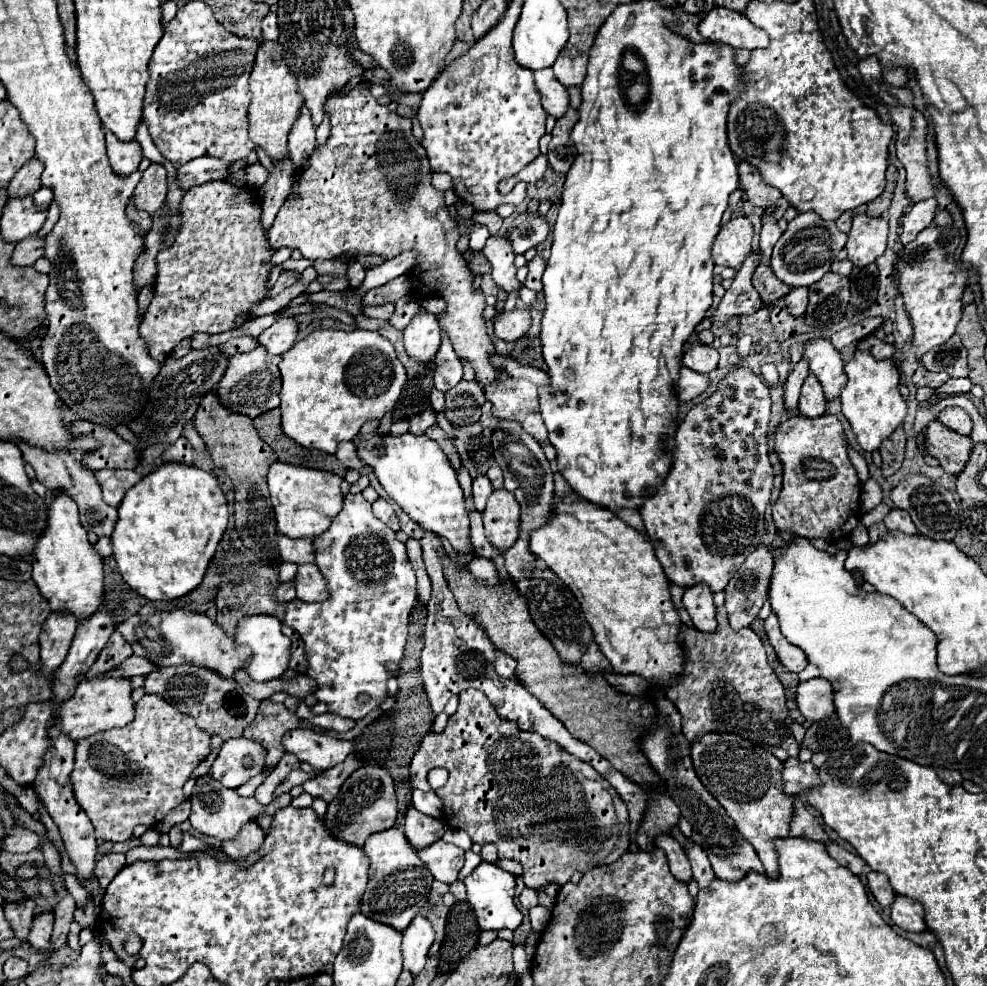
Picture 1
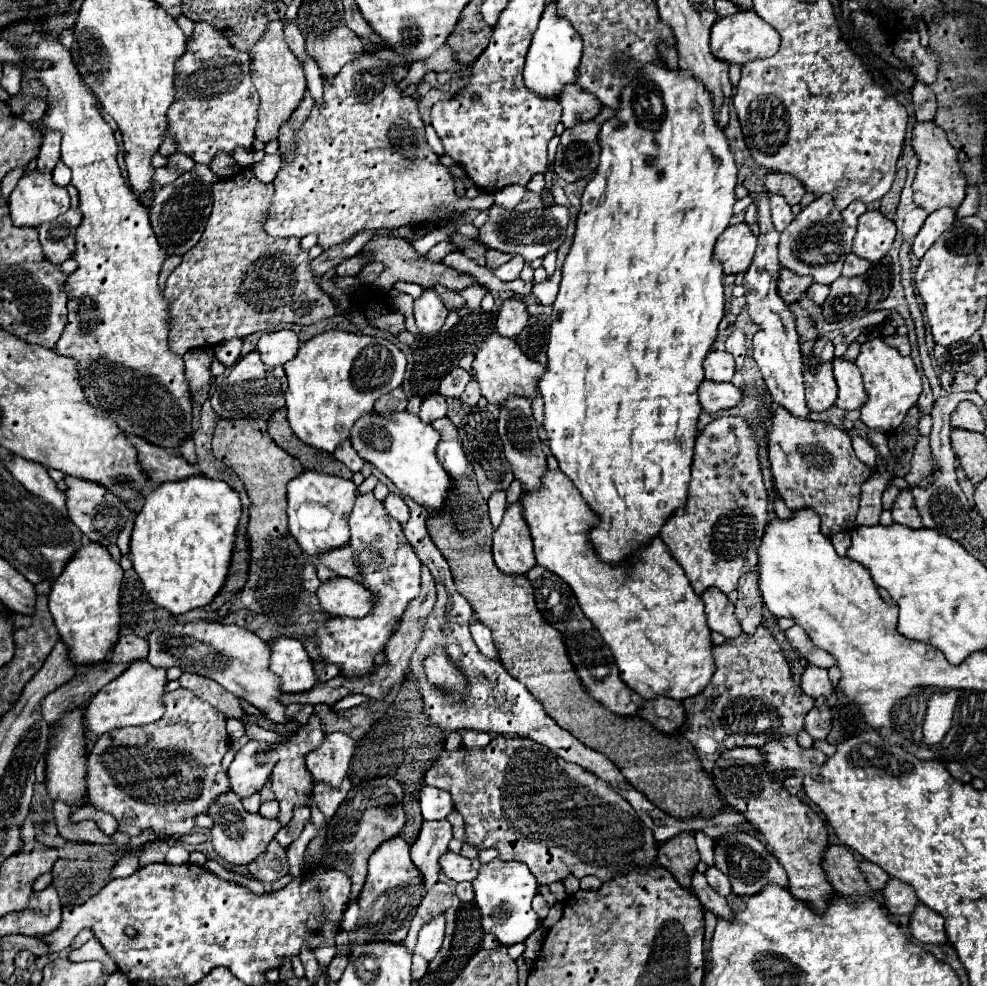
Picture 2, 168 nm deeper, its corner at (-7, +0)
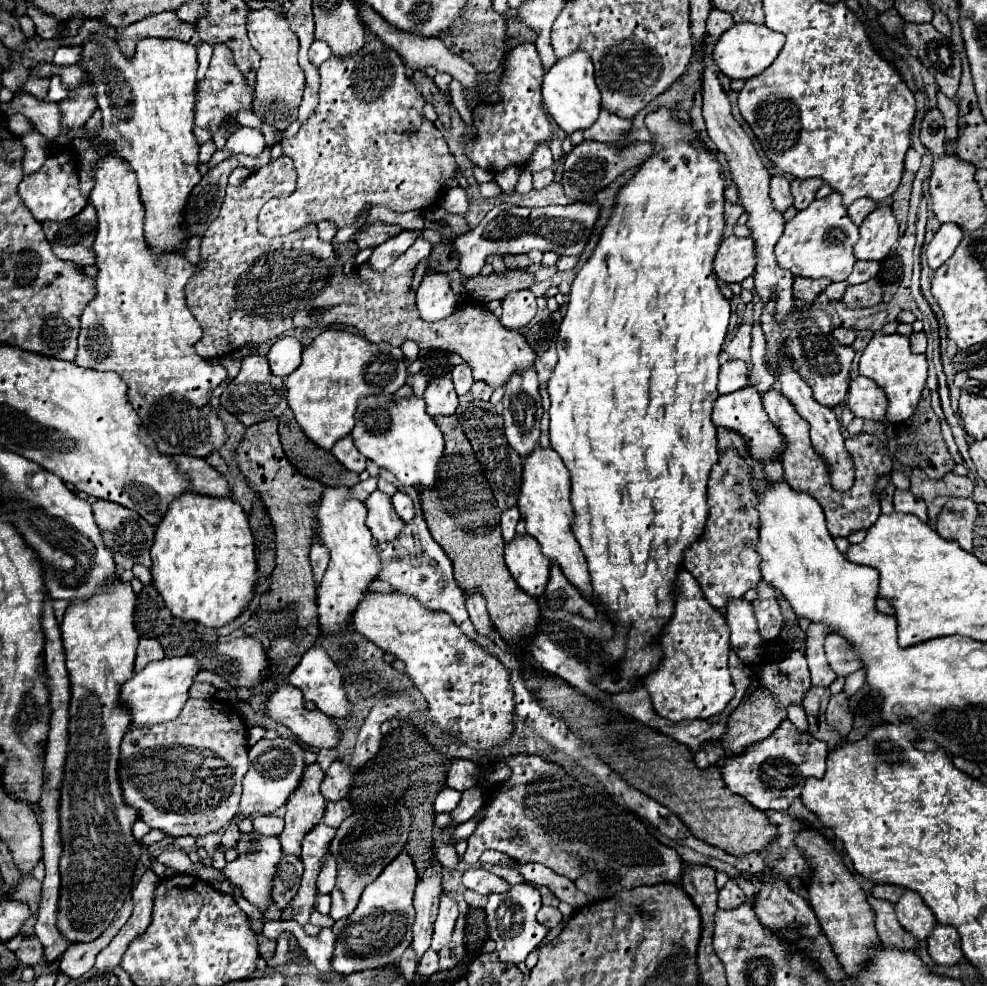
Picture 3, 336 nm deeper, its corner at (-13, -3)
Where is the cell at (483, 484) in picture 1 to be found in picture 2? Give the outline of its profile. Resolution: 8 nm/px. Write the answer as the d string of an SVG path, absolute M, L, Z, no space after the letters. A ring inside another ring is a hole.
M494 492L494 496L488 500L488 508L490 508L490 520L492 526L498 528L506 510L506 494L504 492Z

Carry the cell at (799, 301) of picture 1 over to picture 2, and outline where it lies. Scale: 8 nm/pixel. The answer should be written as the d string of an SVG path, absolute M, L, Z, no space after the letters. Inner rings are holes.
M812 284L812 288L806 292L810 300L814 300L816 304L822 304L826 298L828 298L828 292L830 292L830 286L824 286L824 284Z

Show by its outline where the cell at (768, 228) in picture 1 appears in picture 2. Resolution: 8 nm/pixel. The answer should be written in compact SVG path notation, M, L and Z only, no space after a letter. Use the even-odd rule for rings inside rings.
M772 194L770 196L770 204L772 204L772 222L776 226L778 232L782 232L790 220L792 220L792 212L790 212L790 204L786 202L784 196L780 194Z

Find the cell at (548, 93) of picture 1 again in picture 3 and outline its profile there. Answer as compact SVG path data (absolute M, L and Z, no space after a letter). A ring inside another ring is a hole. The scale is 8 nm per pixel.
M602 109L596 123L588 129L584 129L584 139L594 139L594 141L602 141L602 143L620 143L626 145L626 141L620 139L620 133L630 131L632 121L630 119L622 119L612 115L610 111Z

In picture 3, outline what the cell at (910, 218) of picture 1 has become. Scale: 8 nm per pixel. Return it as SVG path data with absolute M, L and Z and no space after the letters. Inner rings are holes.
M956 223L940 225L940 229L934 233L934 237L926 249L926 259L928 259L930 269L938 269L954 253L962 235L964 235L964 231Z

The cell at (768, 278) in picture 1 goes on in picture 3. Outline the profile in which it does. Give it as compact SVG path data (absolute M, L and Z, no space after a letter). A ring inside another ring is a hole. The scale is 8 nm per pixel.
M794 277L794 299L796 301L814 301L830 283L832 283L830 279Z

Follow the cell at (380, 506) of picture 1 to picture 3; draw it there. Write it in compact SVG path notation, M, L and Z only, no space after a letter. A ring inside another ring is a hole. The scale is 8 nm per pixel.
M396 491L394 497L392 497L392 503L394 503L394 509L400 515L400 519L408 523L412 519L412 515L414 515L414 503L412 503L412 499L406 493Z

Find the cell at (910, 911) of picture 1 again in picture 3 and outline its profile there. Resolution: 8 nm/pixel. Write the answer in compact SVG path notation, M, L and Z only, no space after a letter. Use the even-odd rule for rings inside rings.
M936 923L928 937L928 953L940 965L954 965L962 959L960 937L952 925Z

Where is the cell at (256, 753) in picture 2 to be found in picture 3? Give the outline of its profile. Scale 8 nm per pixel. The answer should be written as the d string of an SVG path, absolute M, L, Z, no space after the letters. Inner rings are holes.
M260 739L254 747L250 747L250 769L244 775L242 781L242 801L240 801L240 815L232 819L234 823L244 819L244 817L254 817L254 815L268 815L274 813L280 805L286 803L288 795L298 787L302 769L304 769L304 759L302 759L302 745L290 739Z

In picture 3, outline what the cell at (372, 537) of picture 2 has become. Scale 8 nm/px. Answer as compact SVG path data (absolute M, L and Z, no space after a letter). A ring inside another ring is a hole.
M376 489L364 503L368 509L366 527L372 531L374 541L378 545L388 543L388 541L396 541L400 531L404 529L404 521L396 515L390 497Z

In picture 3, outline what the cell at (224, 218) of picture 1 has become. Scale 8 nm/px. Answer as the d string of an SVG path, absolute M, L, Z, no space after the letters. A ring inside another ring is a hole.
M284 155L272 159L262 169L252 171L244 183L226 187L226 197L220 215L202 237L198 273L194 273L184 287L186 303L202 327L202 339L194 347L202 359L224 357L250 343L266 343L268 339L278 337L292 327L328 327L342 323L356 327L372 343L386 341L390 345L400 347L404 341L412 339L422 349L448 349L452 353L458 353L462 359L470 363L474 371L474 379L492 385L492 389L504 387L514 373L520 373L524 371L524 367L534 365L536 355L528 347L526 339L518 331L504 329L492 313L482 311L480 305L474 301L462 301L456 307L456 311L442 321L426 323L420 319L414 295L410 291L410 281L414 275L412 273L414 267L432 251L432 245L424 239L416 239L412 247L404 255L400 255L394 261L394 265L390 265L386 271L382 273L370 271L364 263L362 271L356 269L350 279L344 279L342 263L336 259L332 243L322 243L318 239L316 225L310 225L306 229L276 239L268 239L260 235L256 229L256 217L262 205L272 197L288 197L294 189L296 189L296 171L292 159Z

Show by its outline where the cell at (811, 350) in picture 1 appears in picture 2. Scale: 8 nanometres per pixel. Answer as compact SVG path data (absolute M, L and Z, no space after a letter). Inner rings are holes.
M834 358L834 376L838 382L836 406L846 412L862 408L862 404L868 400L868 394L864 390L862 376L860 376L860 370L856 368L856 364Z

